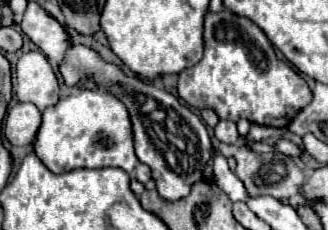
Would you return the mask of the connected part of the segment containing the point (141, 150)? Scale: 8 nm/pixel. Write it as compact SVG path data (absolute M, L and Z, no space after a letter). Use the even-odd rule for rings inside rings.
M72 45L64 63L60 65L60 73L68 87L76 85L82 77L94 75L100 89L112 91L120 101L126 103L128 113L132 117L136 155L142 163L146 163L152 169L152 179L156 181L158 193L164 199L168 201L182 199L184 195L188 195L192 183L202 179L204 165L210 159L212 143L204 121L190 107L182 105L174 95L170 95L162 87L150 85L136 77L126 77L120 71L120 67L106 63L96 51L84 45Z

